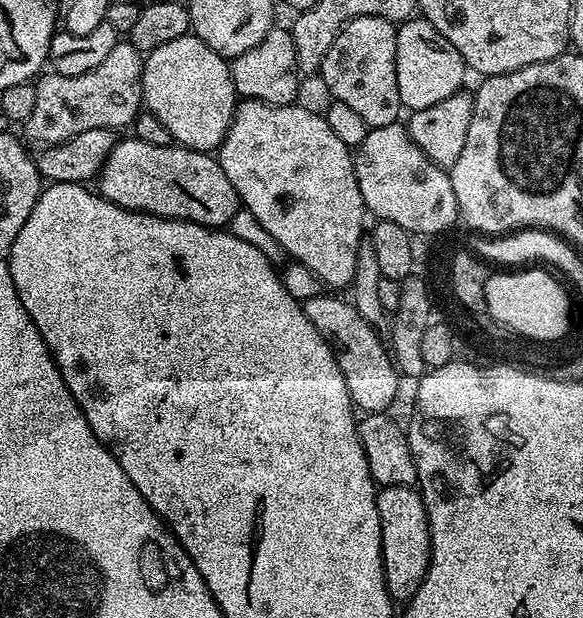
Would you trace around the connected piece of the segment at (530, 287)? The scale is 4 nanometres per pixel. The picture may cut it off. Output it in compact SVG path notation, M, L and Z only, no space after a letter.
M510 271L496 272L486 283L486 313L492 316L495 324L507 321L507 325L514 325L535 337L555 337L561 333L565 325L564 297L548 277L540 273L523 273L523 277L515 277Z

